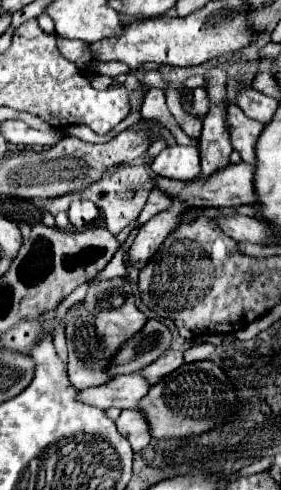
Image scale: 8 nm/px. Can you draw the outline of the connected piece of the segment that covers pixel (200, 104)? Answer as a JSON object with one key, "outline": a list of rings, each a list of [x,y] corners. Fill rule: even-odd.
{"outline":[[[196,87],[196,89],[193,90],[192,109],[190,109],[190,113],[202,119],[202,117],[206,115],[206,109],[208,109],[206,89],[204,89],[204,87]]]}

